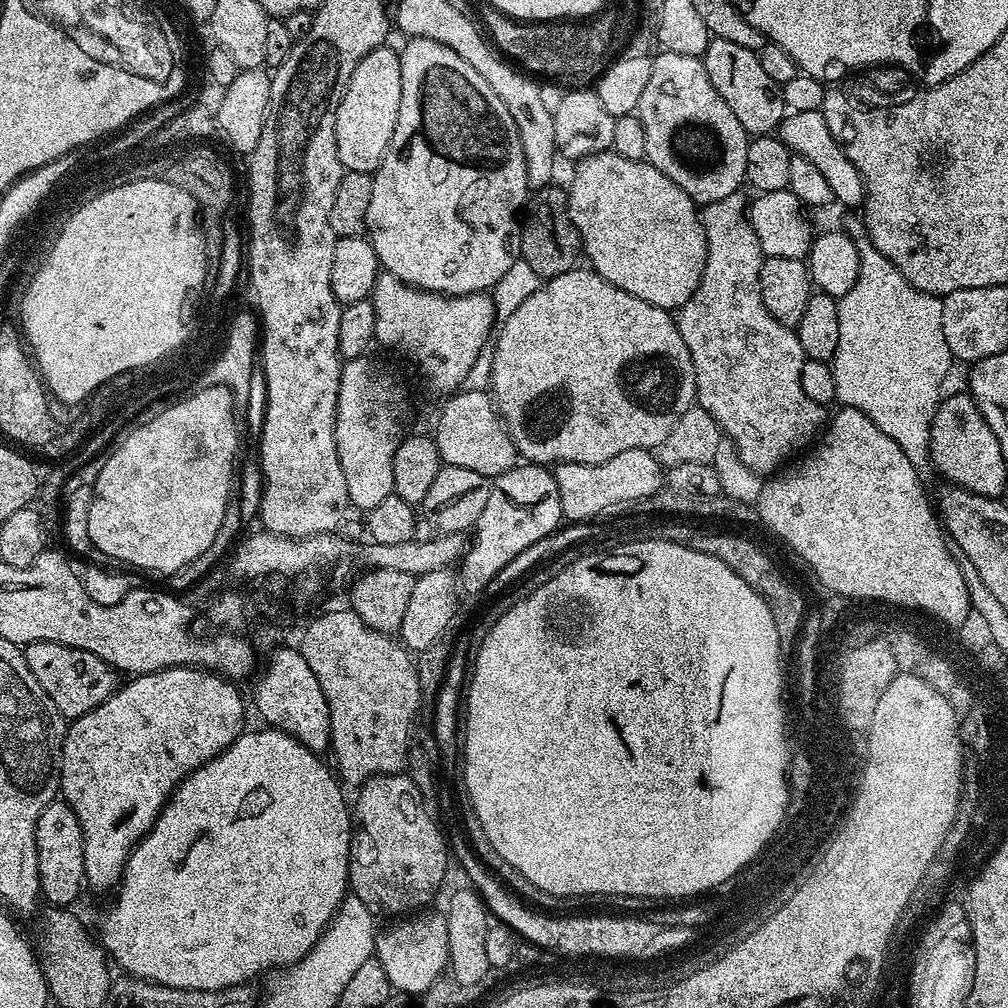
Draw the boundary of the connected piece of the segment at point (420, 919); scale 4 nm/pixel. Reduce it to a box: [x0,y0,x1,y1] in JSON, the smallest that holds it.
[375,910,449,996]

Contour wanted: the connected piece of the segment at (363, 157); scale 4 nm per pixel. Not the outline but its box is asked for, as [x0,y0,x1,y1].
[336,46,402,173]

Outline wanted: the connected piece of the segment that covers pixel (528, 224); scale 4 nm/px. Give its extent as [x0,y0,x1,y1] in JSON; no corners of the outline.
[520,182,582,278]

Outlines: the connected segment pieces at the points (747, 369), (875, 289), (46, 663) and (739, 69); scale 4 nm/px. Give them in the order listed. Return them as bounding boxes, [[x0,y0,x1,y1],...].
[[676,192,826,474],[830,214,954,485],[23,642,118,718],[702,38,786,137]]

